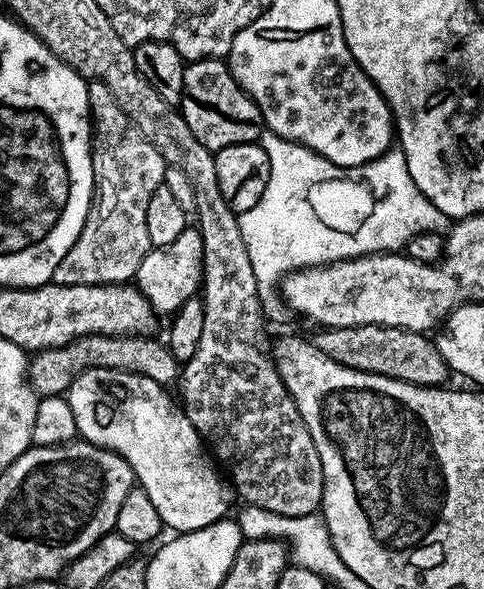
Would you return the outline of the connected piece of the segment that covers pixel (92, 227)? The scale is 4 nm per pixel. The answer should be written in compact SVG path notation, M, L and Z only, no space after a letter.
M91 80L87 82L87 103L91 109L91 163L93 164L93 180L95 192L91 203L91 211L87 213L85 224L69 252L57 264L51 282L57 286L110 286L127 284L138 275L141 260L153 249L149 240L149 228L145 224L145 211L149 209L149 200L153 192L163 185L163 177L168 165L163 161L161 152L153 148L153 144L125 116L125 112L113 100L113 92L104 82Z

